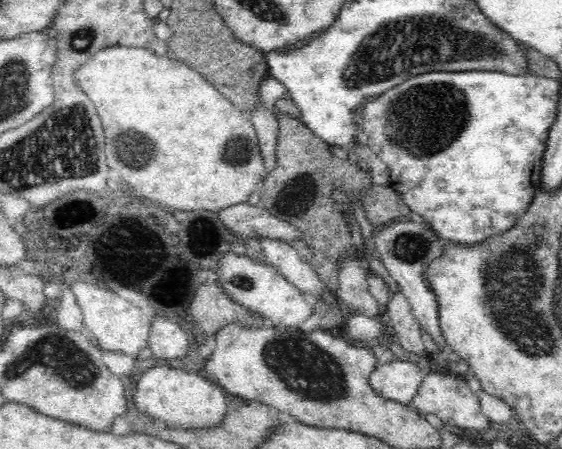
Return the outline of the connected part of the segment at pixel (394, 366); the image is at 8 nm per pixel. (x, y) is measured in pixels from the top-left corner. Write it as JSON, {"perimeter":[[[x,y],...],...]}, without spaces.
{"perimeter":[[[396,359],[378,364],[369,377],[369,383],[381,398],[396,402],[399,406],[412,405],[424,378],[420,368],[417,360],[410,362]]]}

